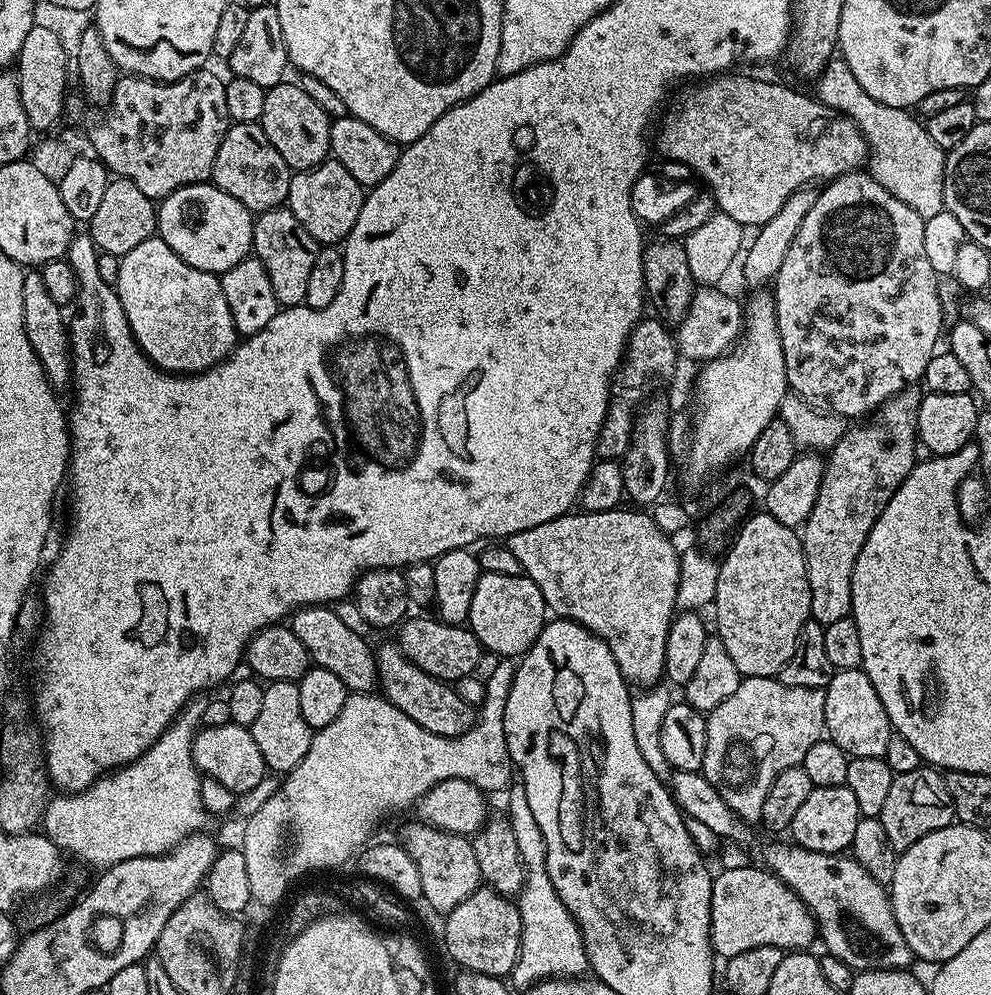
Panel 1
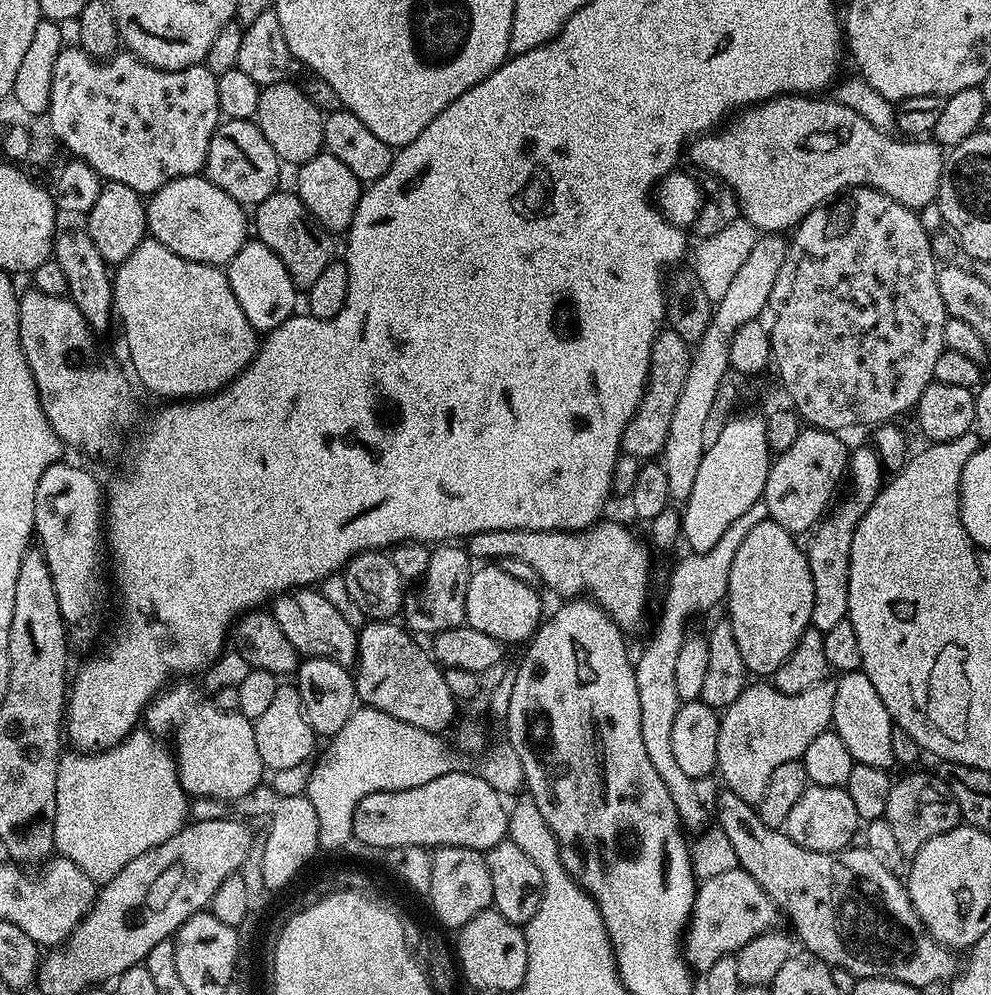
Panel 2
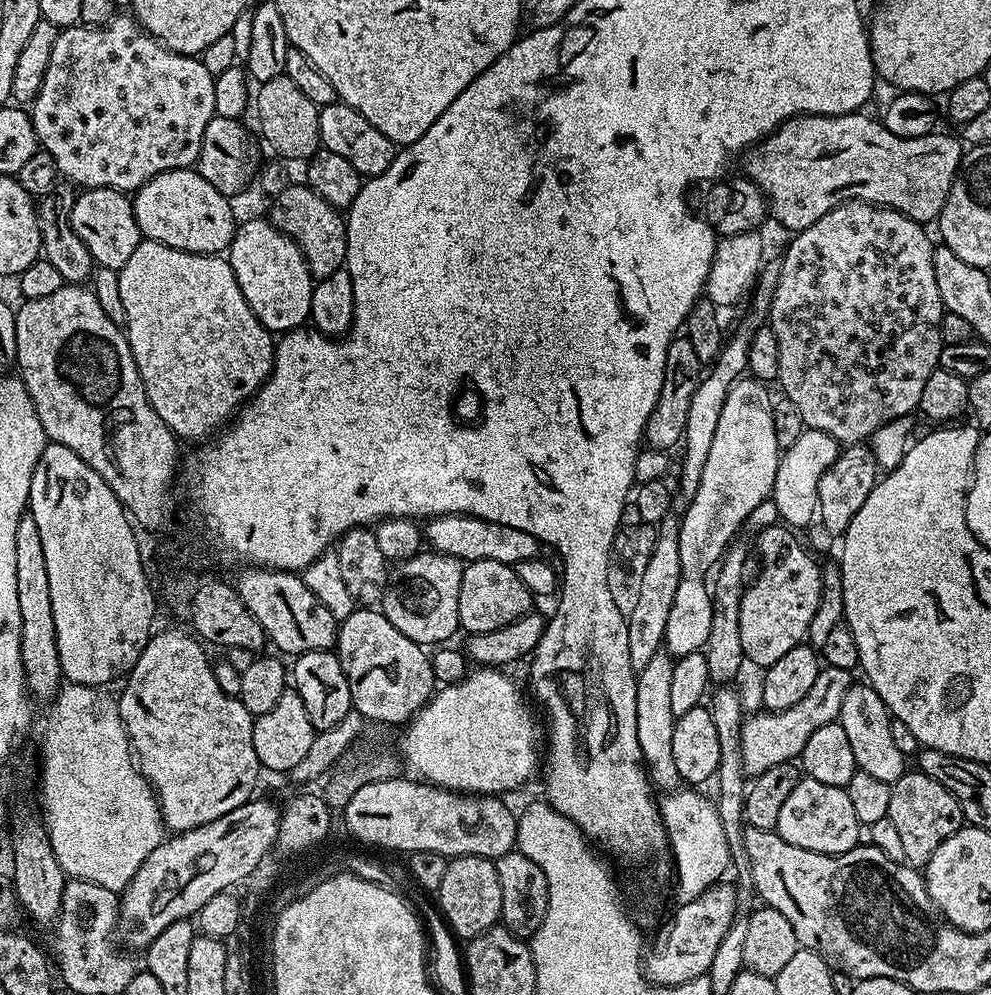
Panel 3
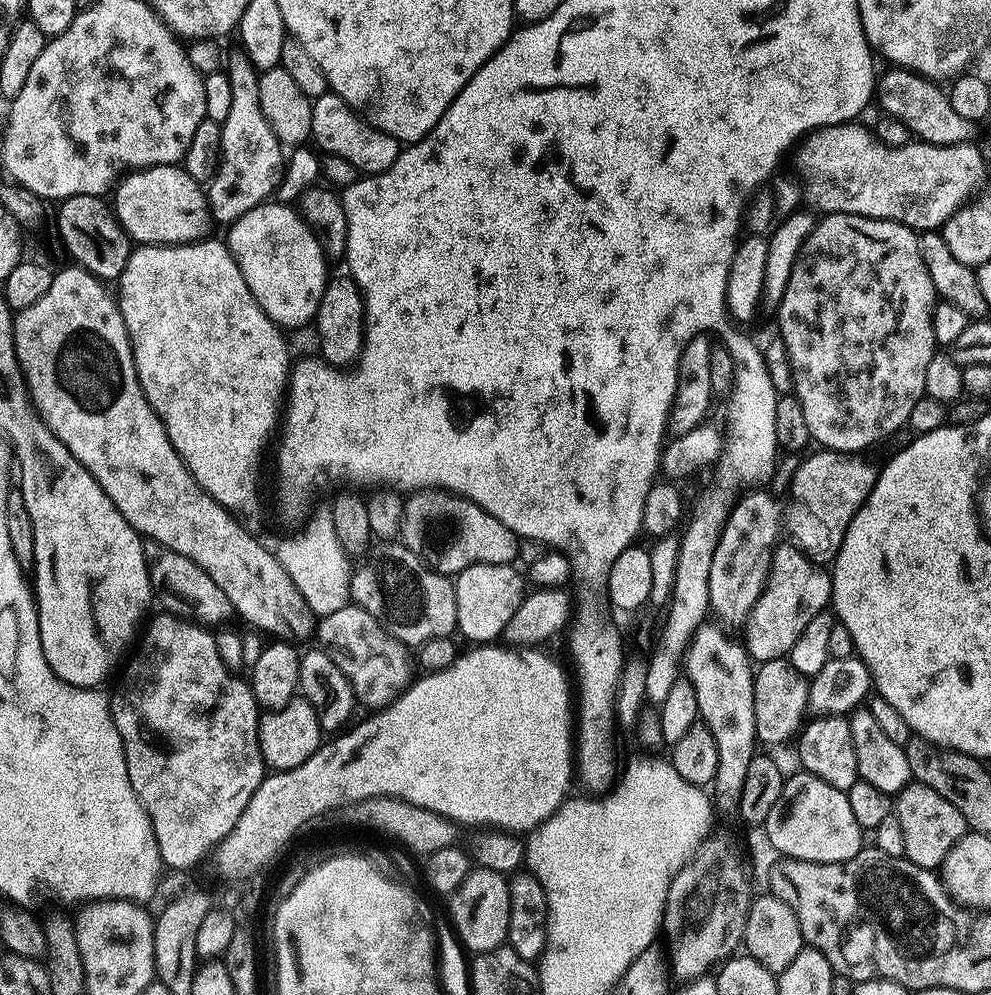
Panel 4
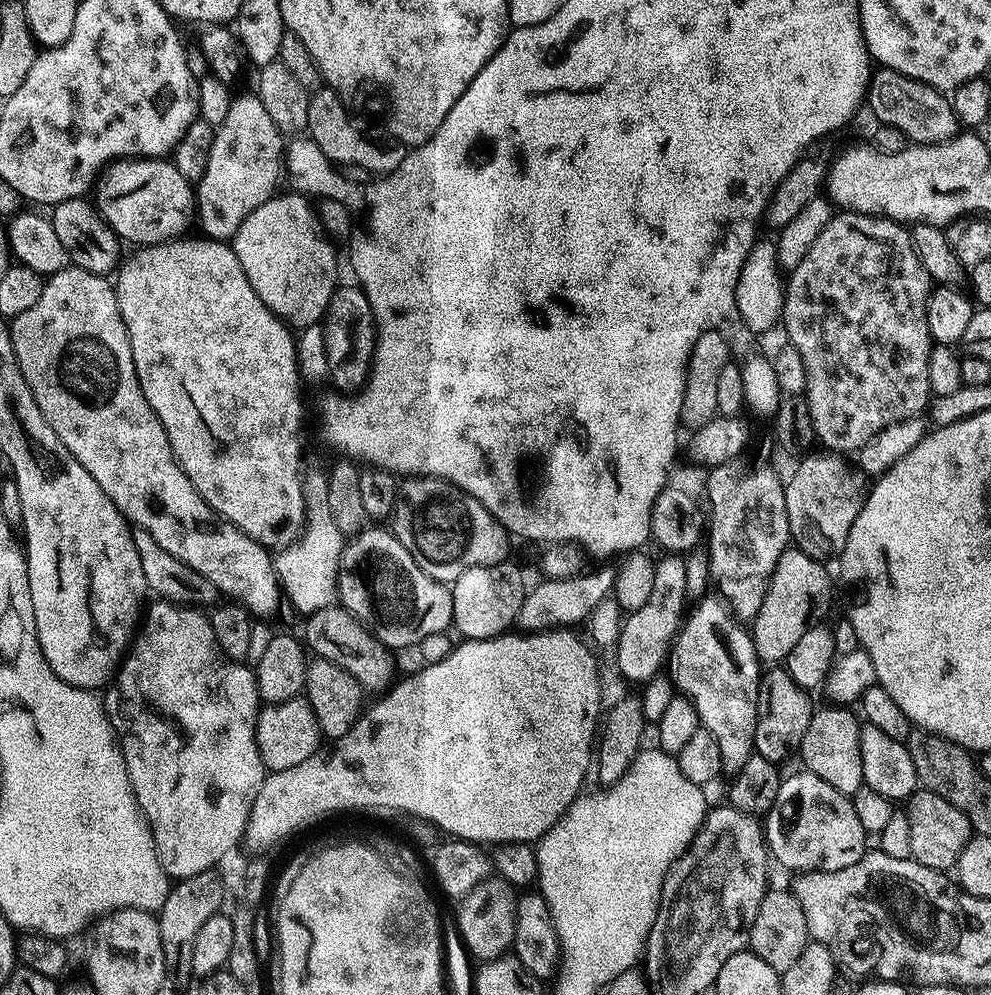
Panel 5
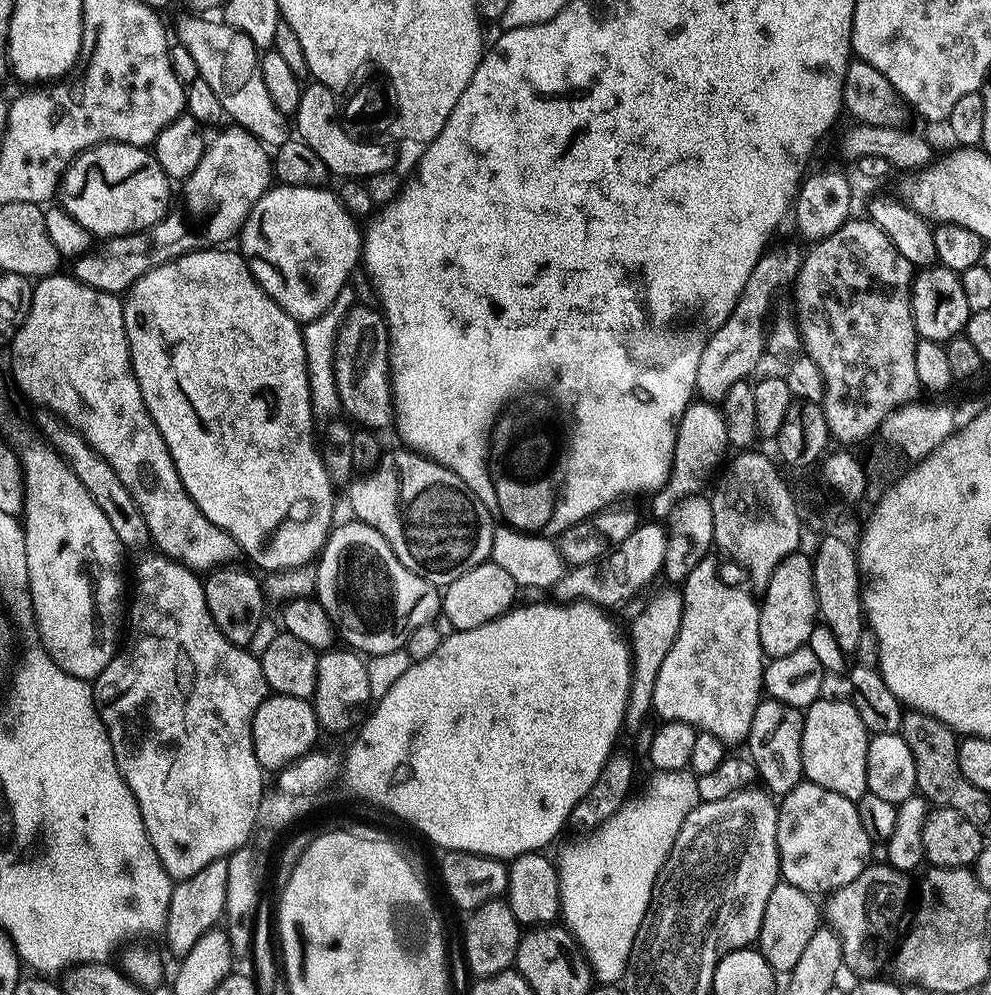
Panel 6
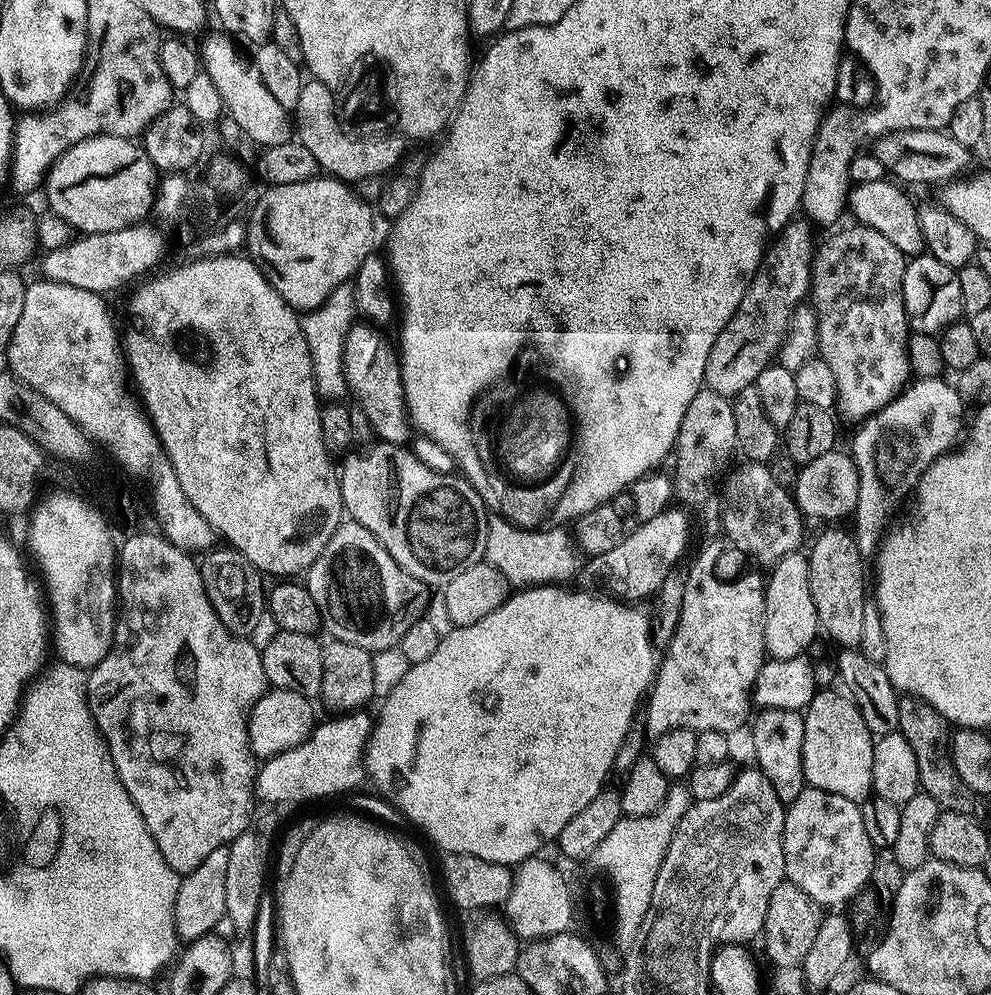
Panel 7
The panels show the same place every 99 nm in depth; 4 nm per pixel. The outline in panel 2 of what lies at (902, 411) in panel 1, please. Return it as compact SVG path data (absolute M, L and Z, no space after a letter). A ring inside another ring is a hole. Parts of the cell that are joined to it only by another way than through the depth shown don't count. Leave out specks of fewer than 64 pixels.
M871 447L860 448L851 453L847 464L847 475L852 475L852 489L848 492L848 497L837 506L833 507L816 524L814 531L811 533L812 541L806 544L808 553L808 565L810 566L810 574L814 578L814 610L812 611L811 627L818 629L824 633L831 630L837 622L848 619L848 571L850 570L850 542L854 542L854 530L858 526L858 522L866 514L866 510L870 510L870 506L878 498L881 488L884 487L886 480L885 469L881 465L881 461L876 452Z

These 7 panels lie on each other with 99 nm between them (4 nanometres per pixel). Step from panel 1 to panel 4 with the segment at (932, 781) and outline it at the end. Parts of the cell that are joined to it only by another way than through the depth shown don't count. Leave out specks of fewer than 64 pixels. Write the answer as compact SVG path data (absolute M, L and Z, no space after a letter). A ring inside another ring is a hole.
M911 783L894 796L894 815L898 818L898 826L902 826L902 842L904 843L904 859L914 862L921 868L939 869L943 865L946 854L969 831L968 824L958 814L958 809L938 790L930 790L925 784Z

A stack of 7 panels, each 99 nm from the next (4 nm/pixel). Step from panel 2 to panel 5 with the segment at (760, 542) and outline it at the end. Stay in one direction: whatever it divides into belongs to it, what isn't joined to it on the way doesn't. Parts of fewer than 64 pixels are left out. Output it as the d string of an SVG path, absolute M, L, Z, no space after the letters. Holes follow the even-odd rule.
M796 546L789 547L782 558L778 558L778 566L774 566L772 577L768 579L762 610L758 610L750 624L754 650L761 665L783 665L802 634L806 634L806 630L813 627L819 621L816 619L827 610L832 600L832 580L823 566L819 559L808 556Z

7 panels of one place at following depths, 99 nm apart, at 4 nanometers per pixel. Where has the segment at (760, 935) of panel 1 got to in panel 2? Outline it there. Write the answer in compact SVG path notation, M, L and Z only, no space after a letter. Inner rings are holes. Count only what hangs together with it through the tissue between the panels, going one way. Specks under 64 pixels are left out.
M739 866L734 870L726 870L726 874L717 874L709 880L699 881L692 918L688 921L688 931L682 941L682 951L684 959L688 961L688 967L693 973L705 974L714 966L714 962L718 962L723 956L733 955L739 948L746 946L750 938L758 938L758 934L773 931L775 924L772 923L775 922L776 916L778 917L778 909L770 894L766 894L766 890L762 890L762 886L754 882L752 875Z

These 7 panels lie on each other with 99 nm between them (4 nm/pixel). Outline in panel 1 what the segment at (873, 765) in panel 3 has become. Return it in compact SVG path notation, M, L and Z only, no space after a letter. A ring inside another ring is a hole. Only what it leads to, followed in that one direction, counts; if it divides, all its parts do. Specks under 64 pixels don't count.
M860 668L833 671L828 687L824 689L824 731L827 739L837 744L849 757L878 758L886 754L886 745L894 735L886 706L874 690L874 682Z

